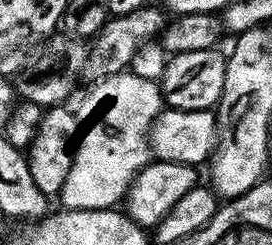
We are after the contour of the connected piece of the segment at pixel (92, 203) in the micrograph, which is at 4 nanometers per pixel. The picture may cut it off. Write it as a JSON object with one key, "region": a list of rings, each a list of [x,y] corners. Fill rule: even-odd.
{"region":[[[132,73],[112,75],[90,87],[93,88],[82,101],[80,114],[93,116],[80,132],[71,173],[67,173],[59,196],[60,206],[70,211],[116,208],[124,200],[133,178],[151,162],[149,129],[163,110],[160,86]]]}

